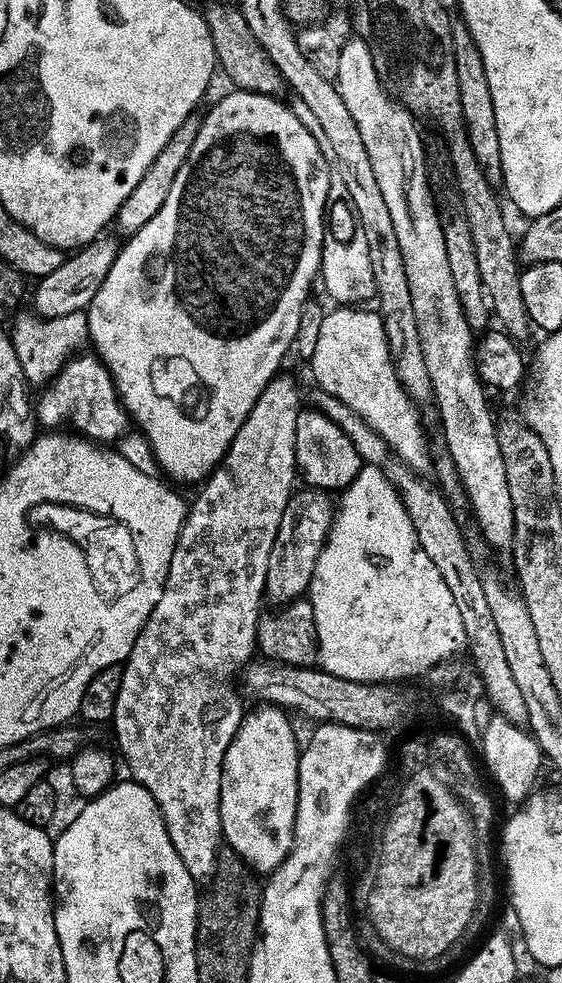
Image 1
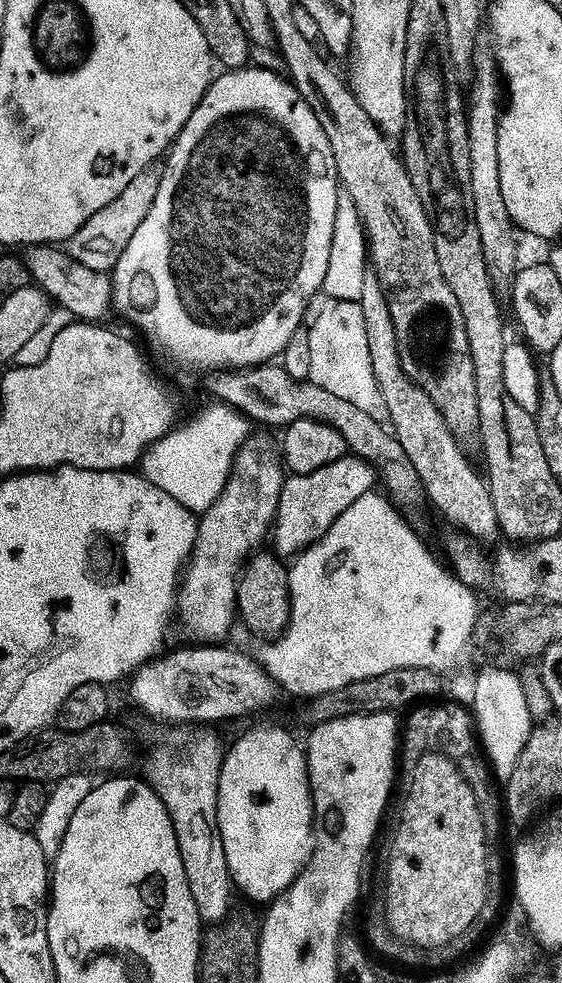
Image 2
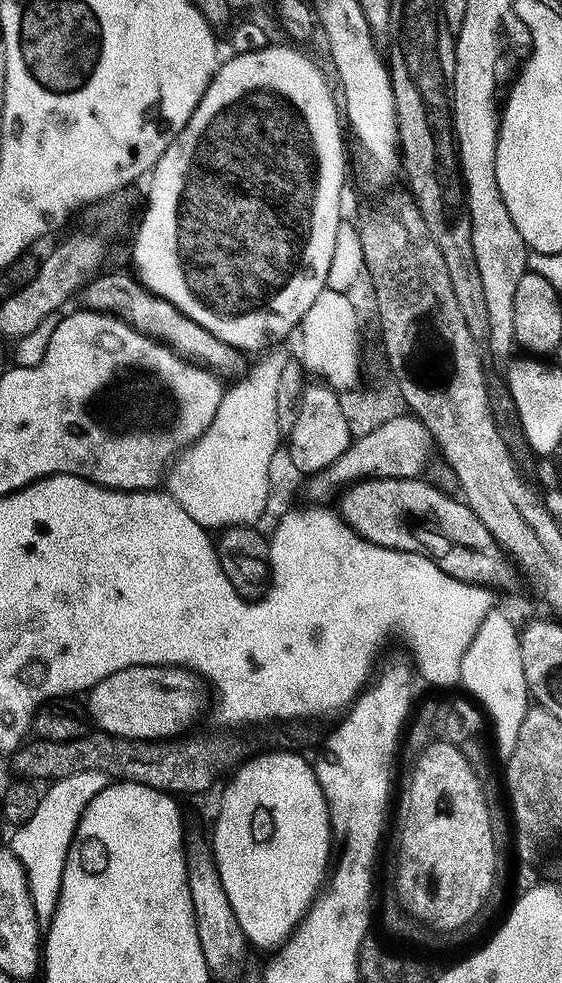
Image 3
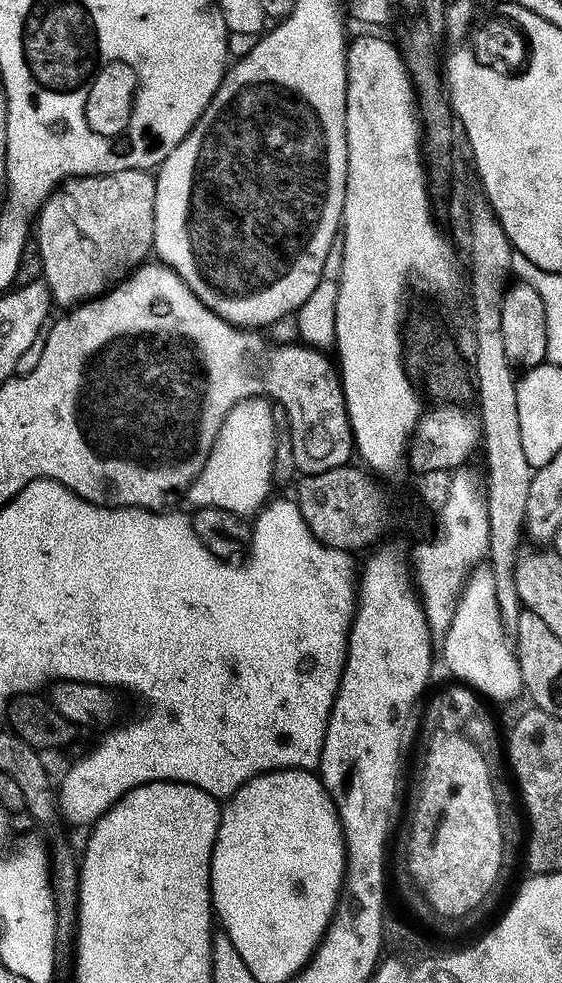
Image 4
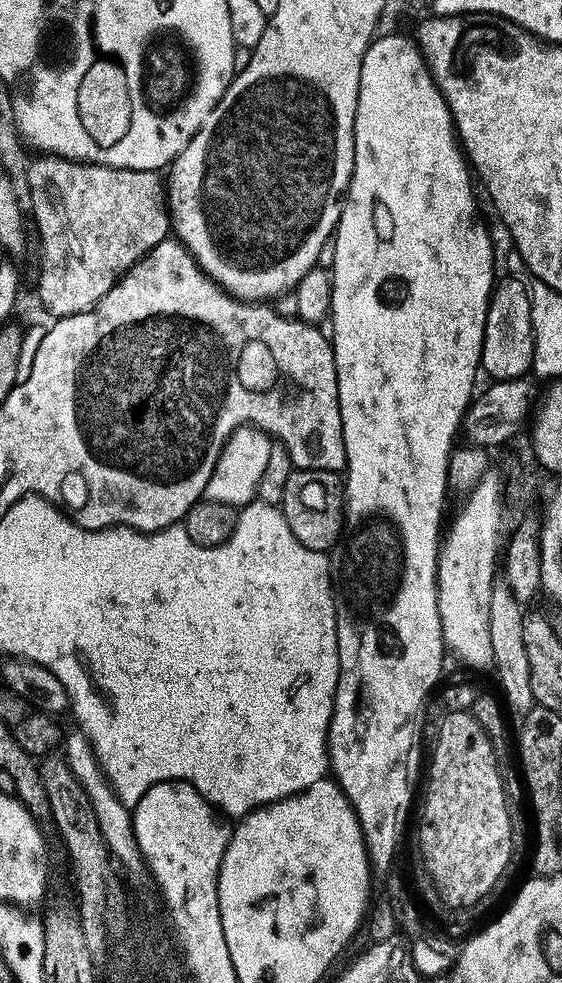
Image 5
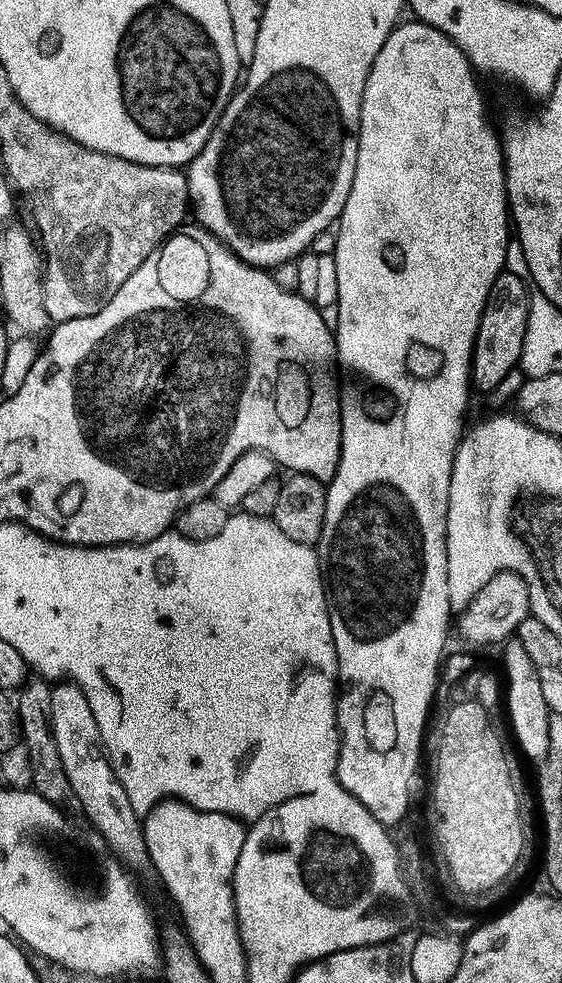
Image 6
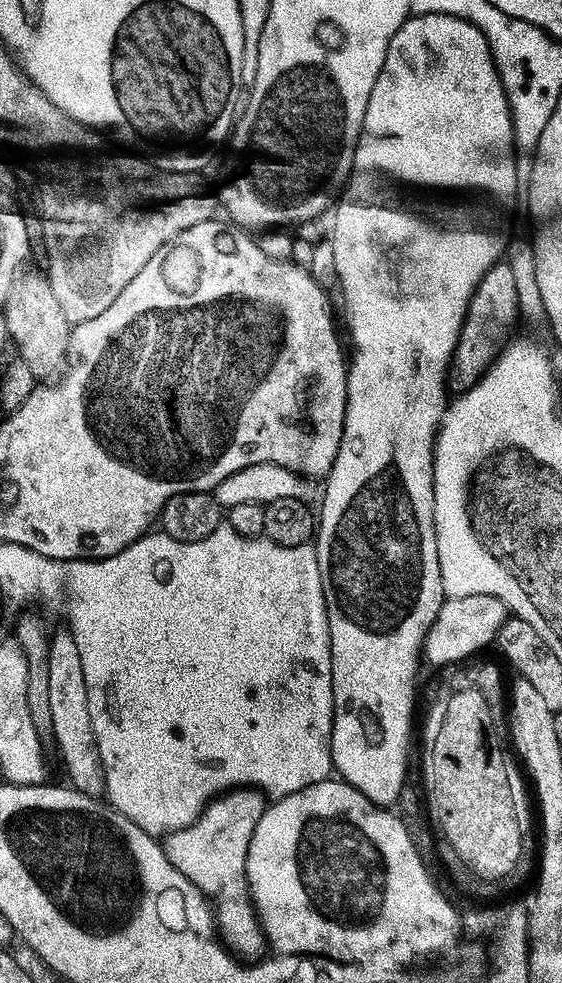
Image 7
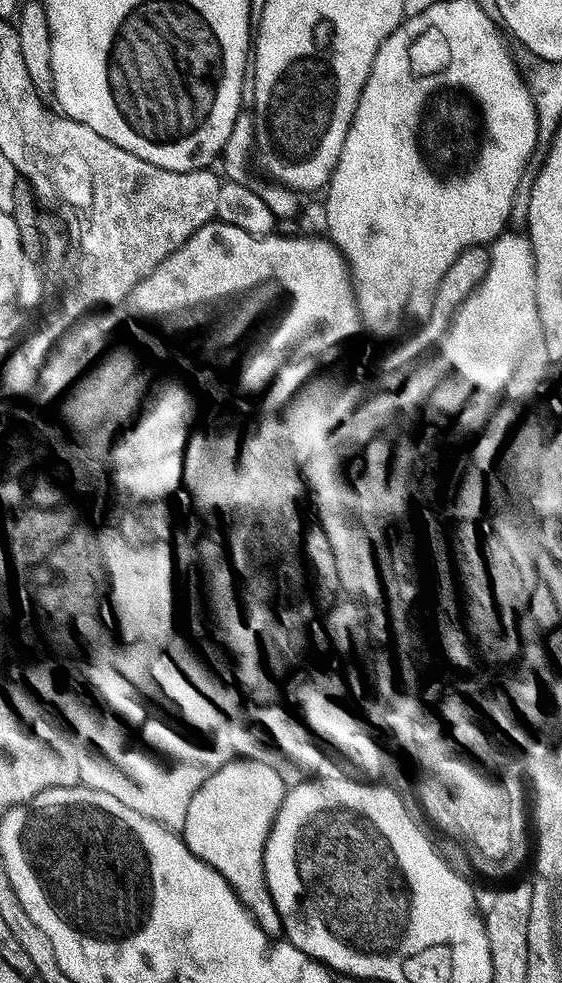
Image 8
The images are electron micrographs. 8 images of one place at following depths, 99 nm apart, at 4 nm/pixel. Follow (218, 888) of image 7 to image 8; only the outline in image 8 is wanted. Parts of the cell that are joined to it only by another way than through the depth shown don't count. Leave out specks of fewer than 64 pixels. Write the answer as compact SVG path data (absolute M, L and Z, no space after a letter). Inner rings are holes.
M232 760L220 772L206 778L194 798L190 798L182 829L187 848L226 880L269 938L279 937L284 927L270 898L264 873L264 847L285 791L285 782L274 766L257 760Z

